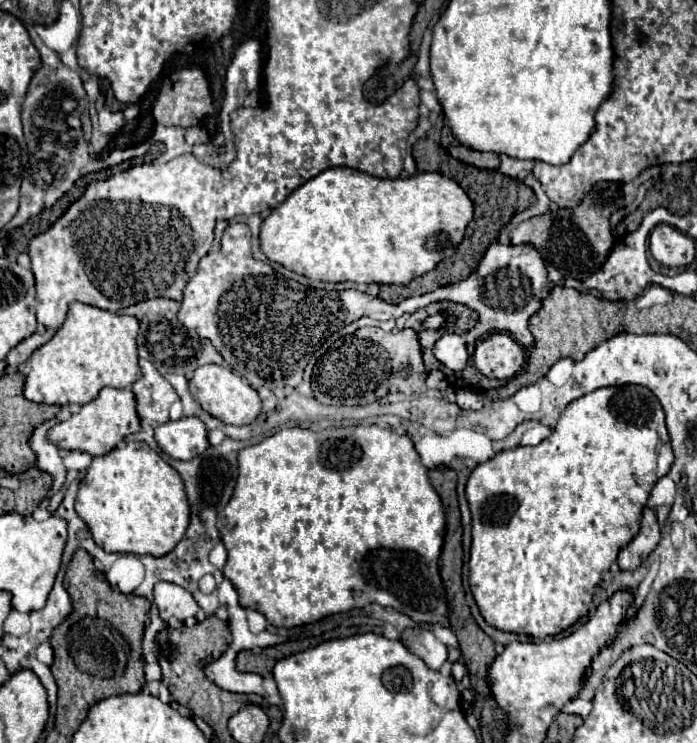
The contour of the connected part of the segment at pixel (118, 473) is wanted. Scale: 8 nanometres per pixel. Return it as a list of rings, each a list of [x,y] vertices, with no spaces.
[[[128,442],[104,456],[92,458],[84,480],[80,482],[80,490],[76,496],[76,514],[84,518],[88,530],[94,536],[94,542],[106,552],[150,556],[166,556],[180,542],[190,520],[188,500],[180,474],[172,466],[168,466],[150,446],[144,446],[144,442]]]

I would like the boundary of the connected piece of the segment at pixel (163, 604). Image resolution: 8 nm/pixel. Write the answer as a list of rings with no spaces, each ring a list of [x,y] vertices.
[[[158,582],[154,586],[154,602],[164,622],[168,622],[170,618],[178,618],[180,622],[184,622],[186,618],[196,616],[196,612],[200,610],[194,596],[172,582]]]

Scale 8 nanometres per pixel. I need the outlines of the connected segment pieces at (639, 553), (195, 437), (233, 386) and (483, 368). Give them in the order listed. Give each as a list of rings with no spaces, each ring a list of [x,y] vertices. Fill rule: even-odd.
[[[644,508],[644,518],[640,524],[638,536],[618,554],[620,568],[636,570],[650,556],[650,552],[656,550],[656,546],[660,544],[660,538],[662,538],[662,532],[658,526],[656,512],[652,508]]]
[[[194,416],[158,426],[156,442],[168,456],[176,460],[192,460],[210,446],[204,422]]]
[[[206,364],[194,370],[194,376],[190,380],[190,394],[198,400],[198,404],[212,414],[214,418],[222,420],[224,424],[252,424],[260,412],[260,398],[256,390],[244,382],[242,376],[232,372],[230,368],[216,366],[216,364]]]
[[[490,334],[476,344],[474,366],[490,380],[506,380],[516,376],[524,366],[524,348],[508,334]]]

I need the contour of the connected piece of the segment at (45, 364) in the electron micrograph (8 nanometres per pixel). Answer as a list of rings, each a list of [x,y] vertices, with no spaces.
[[[72,302],[68,308],[68,318],[64,326],[54,334],[52,340],[48,340],[30,356],[28,360],[30,372],[26,374],[24,396],[30,402],[38,402],[38,404],[58,404],[58,406],[80,404],[82,406],[92,402],[98,396],[98,392],[106,386],[130,388],[142,376],[138,368],[136,334],[138,334],[138,320],[132,316],[116,316],[82,302]]]

